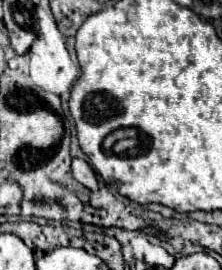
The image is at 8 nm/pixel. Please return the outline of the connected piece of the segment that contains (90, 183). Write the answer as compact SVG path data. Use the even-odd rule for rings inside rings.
M72 159L72 173L74 173L74 179L80 181L90 191L98 191L100 189L100 185L96 181L96 173L92 171L92 167L84 159Z

